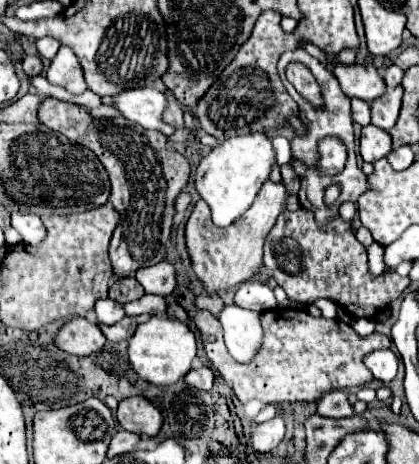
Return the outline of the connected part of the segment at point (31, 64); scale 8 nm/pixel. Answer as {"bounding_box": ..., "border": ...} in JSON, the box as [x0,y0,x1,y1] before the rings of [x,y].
{"bounding_box":[23,57,43,77],"border":[[[25,57],[23,59],[23,71],[25,71],[27,77],[39,75],[41,69],[43,69],[43,65],[41,65],[41,59],[39,57]]]}

